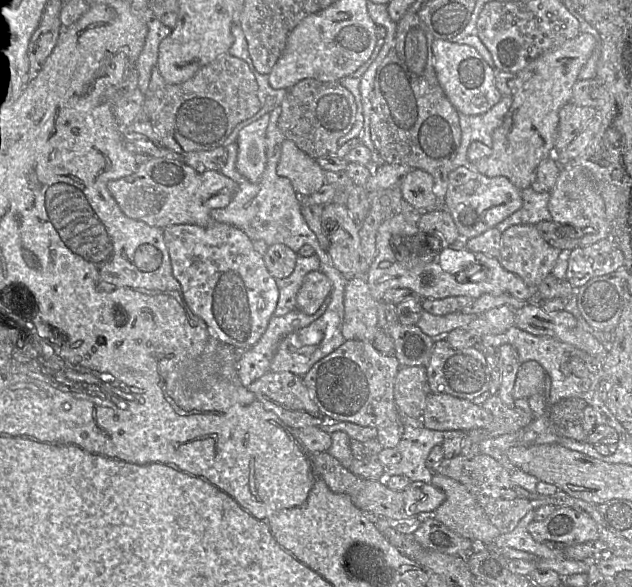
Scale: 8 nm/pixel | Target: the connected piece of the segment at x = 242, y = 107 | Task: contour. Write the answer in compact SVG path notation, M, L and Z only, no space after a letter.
M229 53L219 56L211 63L203 66L193 77L179 84L168 83L161 75L159 68L155 67L151 72L149 87L144 96L145 118L151 122L154 130L159 136L158 141L152 142L156 145L163 145L164 147L182 155L189 152L211 150L219 146L224 146L224 141L231 133L233 128L242 121L253 117L260 110L260 108L261 104L258 99L258 84L254 74L245 61L232 56Z

